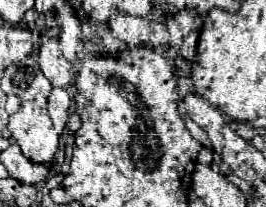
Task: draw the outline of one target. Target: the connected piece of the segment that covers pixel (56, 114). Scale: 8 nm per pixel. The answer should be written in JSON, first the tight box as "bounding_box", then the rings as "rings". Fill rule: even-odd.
{"bounding_box":[49,91,73,131],"rings":[[[53,91],[51,95],[51,103],[49,103],[49,117],[53,121],[53,127],[57,131],[63,131],[63,127],[67,125],[69,121],[69,109],[71,109],[73,101],[71,97],[67,95],[67,91]]]}

